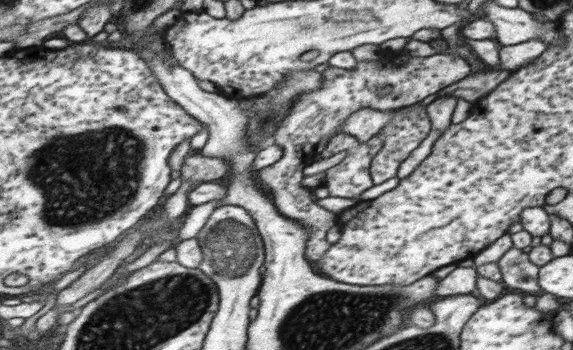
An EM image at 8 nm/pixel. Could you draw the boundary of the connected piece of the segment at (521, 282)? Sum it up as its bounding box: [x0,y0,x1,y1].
[497,247,543,296]

